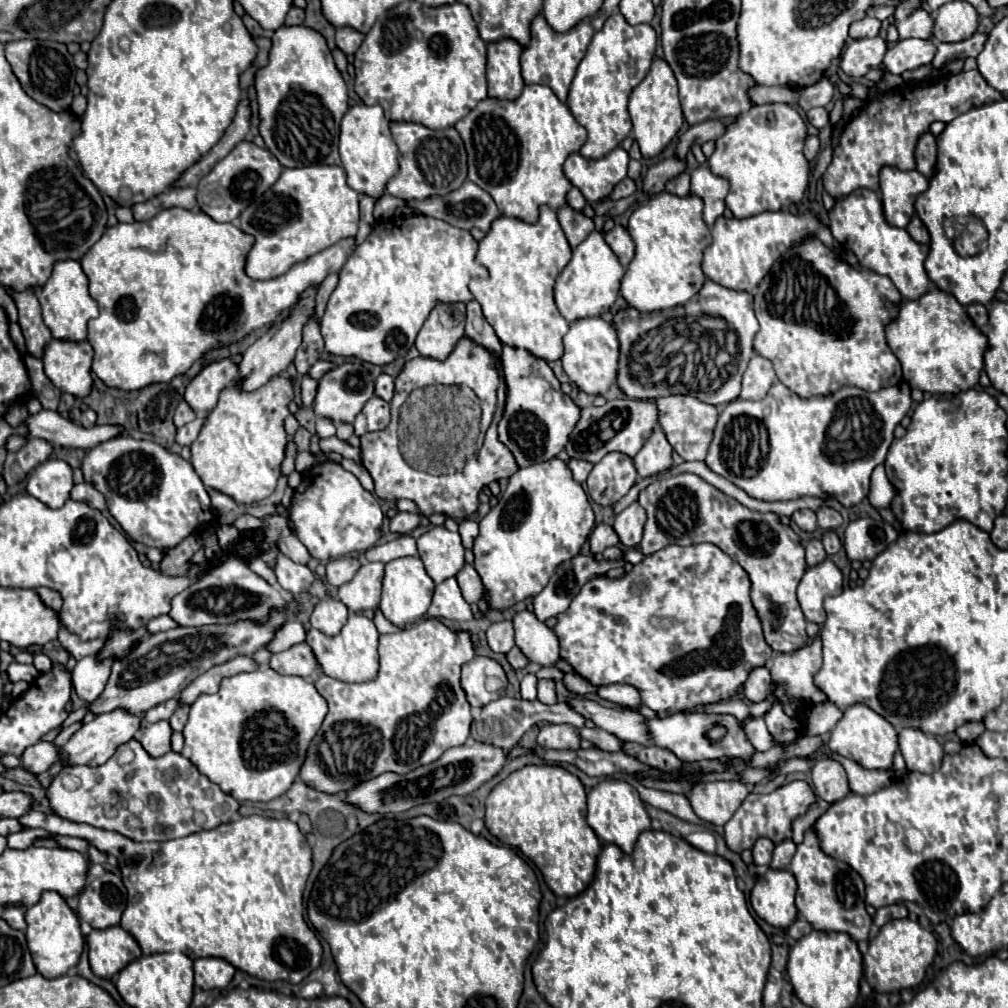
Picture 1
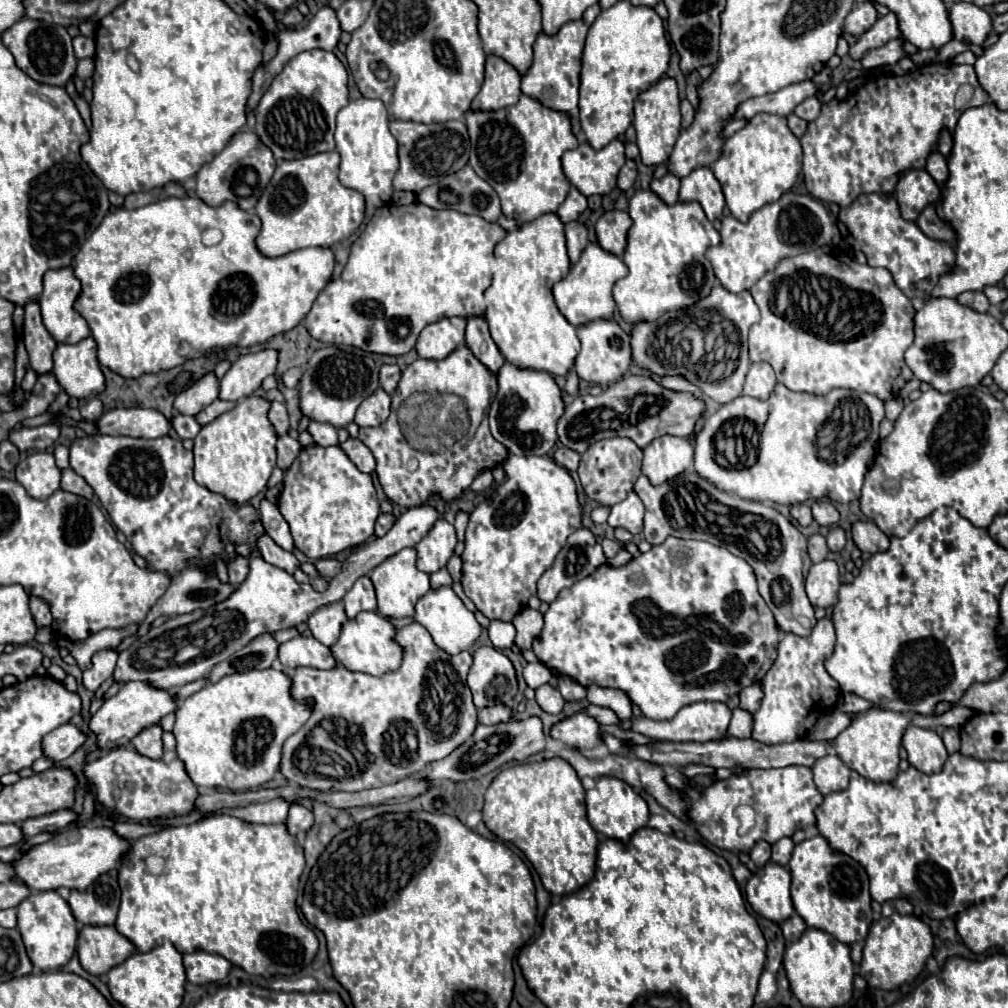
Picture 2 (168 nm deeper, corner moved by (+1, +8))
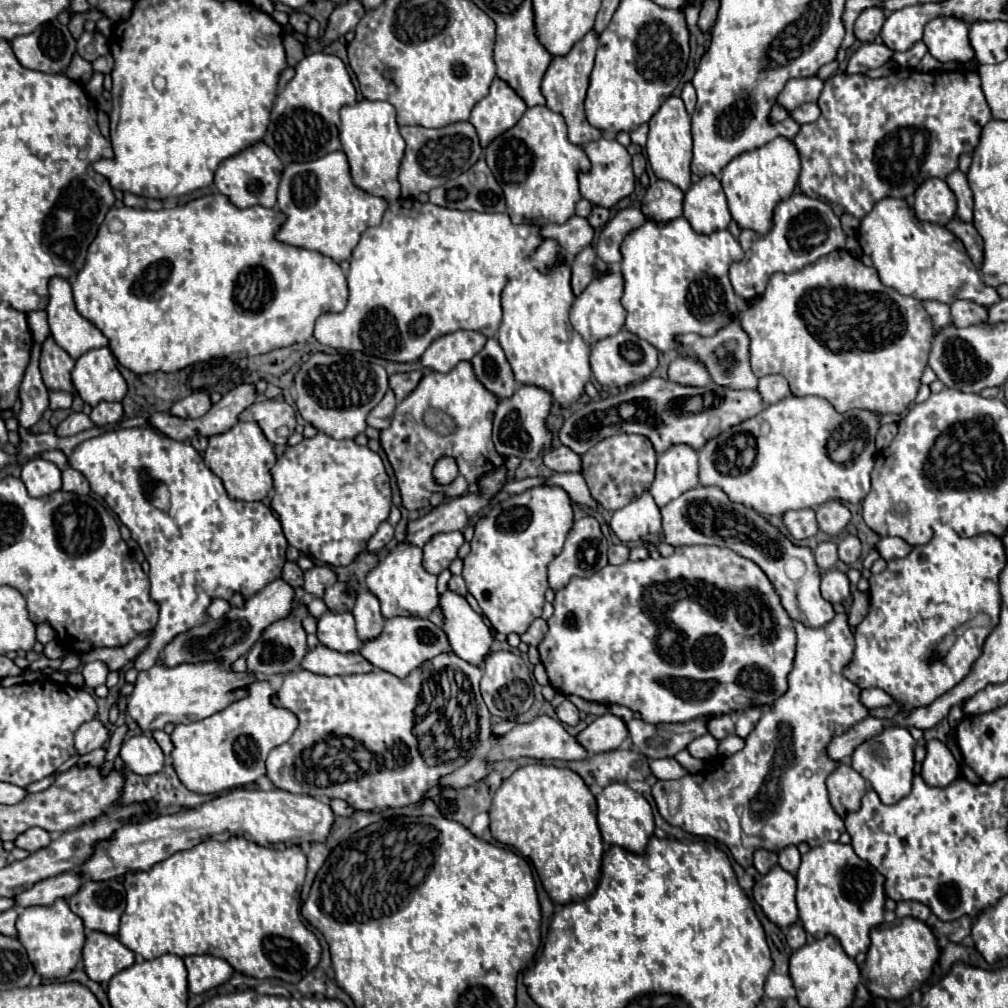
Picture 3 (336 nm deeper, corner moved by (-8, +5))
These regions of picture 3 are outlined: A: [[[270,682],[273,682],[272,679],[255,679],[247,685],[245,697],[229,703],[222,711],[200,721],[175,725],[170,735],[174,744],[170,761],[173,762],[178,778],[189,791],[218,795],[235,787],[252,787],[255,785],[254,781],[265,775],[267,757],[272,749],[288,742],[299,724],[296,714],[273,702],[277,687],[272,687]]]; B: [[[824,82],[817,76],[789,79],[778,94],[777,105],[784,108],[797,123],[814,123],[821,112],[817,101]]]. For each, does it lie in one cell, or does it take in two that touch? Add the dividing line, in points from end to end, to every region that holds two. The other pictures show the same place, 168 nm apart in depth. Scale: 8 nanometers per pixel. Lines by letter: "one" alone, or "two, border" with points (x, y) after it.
A: one
B: two, border (816, 102), (803, 102), (789, 114)

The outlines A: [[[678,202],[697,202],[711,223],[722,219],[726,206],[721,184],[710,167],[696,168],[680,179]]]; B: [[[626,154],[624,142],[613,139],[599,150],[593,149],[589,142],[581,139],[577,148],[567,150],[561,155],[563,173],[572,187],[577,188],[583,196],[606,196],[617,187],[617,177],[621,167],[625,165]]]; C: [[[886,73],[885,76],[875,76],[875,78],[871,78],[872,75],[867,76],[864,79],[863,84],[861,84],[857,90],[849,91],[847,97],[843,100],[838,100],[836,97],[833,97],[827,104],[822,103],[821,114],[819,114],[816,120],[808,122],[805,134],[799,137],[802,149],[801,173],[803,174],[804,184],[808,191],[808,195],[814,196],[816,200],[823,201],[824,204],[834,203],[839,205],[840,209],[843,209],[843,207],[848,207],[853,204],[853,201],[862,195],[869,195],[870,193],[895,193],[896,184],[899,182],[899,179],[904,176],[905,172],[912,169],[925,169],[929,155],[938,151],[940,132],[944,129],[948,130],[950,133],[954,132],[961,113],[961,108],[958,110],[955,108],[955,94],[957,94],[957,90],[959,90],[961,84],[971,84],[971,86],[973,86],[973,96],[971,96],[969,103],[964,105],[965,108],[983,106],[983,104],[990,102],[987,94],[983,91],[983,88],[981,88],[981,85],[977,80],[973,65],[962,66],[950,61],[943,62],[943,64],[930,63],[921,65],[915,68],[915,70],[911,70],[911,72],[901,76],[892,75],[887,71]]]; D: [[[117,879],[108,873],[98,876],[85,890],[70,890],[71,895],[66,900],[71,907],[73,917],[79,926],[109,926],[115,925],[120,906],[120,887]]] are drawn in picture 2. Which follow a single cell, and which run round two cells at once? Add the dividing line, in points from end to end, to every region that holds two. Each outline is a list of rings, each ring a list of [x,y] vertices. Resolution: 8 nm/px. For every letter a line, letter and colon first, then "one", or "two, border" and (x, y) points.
A: one
B: one
C: one
D: one

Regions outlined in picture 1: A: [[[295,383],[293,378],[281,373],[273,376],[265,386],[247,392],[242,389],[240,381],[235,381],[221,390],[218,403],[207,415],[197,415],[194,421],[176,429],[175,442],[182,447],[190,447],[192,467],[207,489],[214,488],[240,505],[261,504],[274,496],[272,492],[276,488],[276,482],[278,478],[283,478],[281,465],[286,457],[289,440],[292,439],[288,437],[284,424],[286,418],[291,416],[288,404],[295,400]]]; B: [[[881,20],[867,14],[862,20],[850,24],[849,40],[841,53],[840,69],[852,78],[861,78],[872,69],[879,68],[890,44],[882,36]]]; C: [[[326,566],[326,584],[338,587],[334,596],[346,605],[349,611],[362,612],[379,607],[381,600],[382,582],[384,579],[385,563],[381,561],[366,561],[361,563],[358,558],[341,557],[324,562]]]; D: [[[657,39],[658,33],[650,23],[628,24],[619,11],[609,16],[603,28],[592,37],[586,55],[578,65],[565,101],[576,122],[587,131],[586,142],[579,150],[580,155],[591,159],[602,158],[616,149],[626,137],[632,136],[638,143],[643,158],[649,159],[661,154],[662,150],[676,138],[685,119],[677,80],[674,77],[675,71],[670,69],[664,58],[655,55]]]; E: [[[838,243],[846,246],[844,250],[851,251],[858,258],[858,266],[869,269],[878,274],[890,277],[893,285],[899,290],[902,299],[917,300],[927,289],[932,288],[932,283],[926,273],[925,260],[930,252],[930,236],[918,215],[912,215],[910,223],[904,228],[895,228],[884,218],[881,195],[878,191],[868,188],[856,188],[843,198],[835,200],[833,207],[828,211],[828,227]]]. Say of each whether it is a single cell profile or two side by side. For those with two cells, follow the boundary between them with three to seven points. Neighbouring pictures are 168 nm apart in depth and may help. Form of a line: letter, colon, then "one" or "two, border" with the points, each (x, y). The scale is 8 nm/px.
A: two, border (205, 415), (203, 424), (190, 446)
B: two, border (881, 34), (873, 37), (849, 39)
C: two, border (362, 563), (353, 576), (338, 587)
D: two, border (655, 55), (645, 76), (628, 96), (627, 112), (632, 125), (632, 135)
E: two, border (906, 229), (905, 231), (911, 239), (928, 245)

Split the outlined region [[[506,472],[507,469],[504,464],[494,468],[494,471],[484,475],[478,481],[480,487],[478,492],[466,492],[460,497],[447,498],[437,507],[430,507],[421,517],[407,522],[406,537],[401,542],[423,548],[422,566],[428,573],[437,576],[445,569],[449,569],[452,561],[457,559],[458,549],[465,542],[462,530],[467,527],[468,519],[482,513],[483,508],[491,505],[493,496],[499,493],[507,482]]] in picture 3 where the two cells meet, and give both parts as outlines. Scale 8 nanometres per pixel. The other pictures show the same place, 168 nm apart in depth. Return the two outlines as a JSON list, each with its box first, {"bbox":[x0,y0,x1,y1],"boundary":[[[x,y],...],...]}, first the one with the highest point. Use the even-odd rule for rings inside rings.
[{"bbox":[401,464,507,548],"boundary":[[[504,464],[500,467],[494,468],[487,475],[484,475],[482,479],[478,481],[480,487],[476,493],[466,492],[466,494],[455,497],[447,498],[445,502],[441,503],[437,507],[430,507],[429,510],[425,511],[421,517],[408,521],[406,525],[406,537],[401,541],[404,544],[415,545],[415,547],[423,548],[432,537],[440,535],[440,533],[449,533],[449,531],[462,531],[468,525],[468,519],[476,514],[482,513],[483,508],[491,505],[493,496],[499,491],[507,482],[506,477],[507,469]]]},{"bbox":[422,531,465,576],"boundary":[[[462,531],[440,533],[424,545],[422,566],[428,573],[437,576],[450,568],[452,561],[457,559],[458,549],[465,542],[462,534]]]}]

